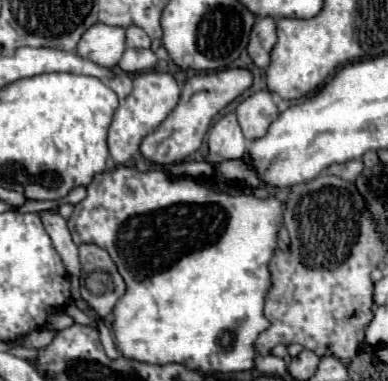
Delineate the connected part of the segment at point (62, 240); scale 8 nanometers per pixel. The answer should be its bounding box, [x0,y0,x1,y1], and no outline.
[39,210,81,298]

